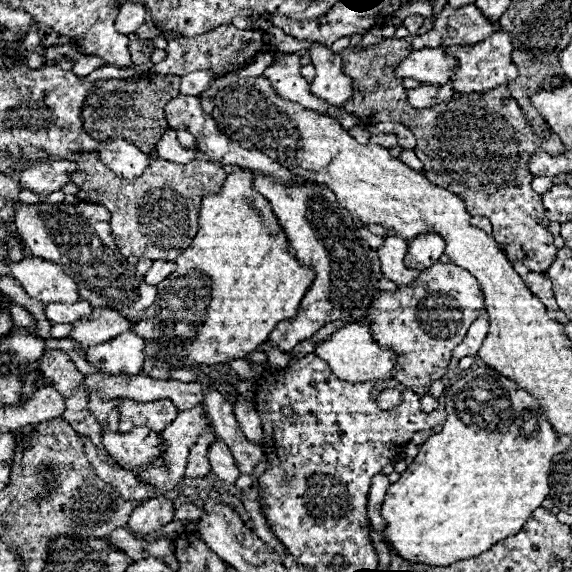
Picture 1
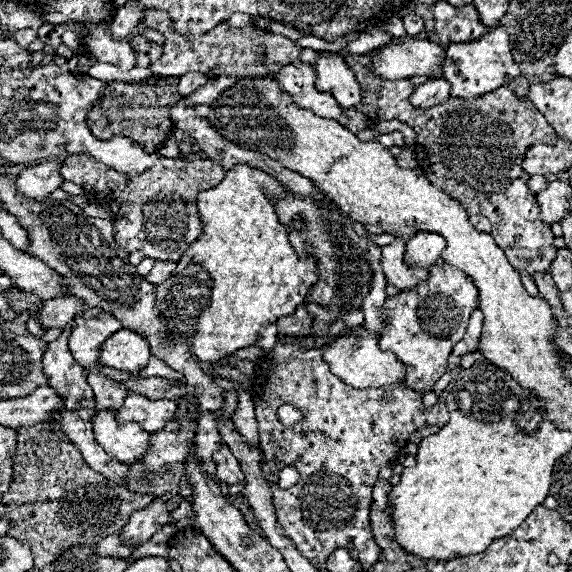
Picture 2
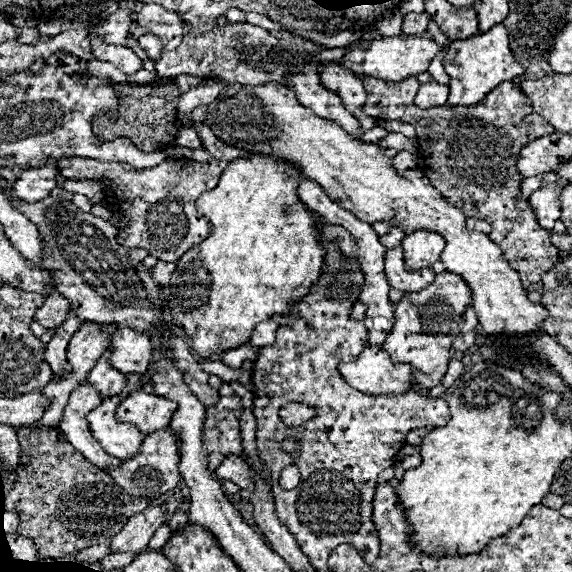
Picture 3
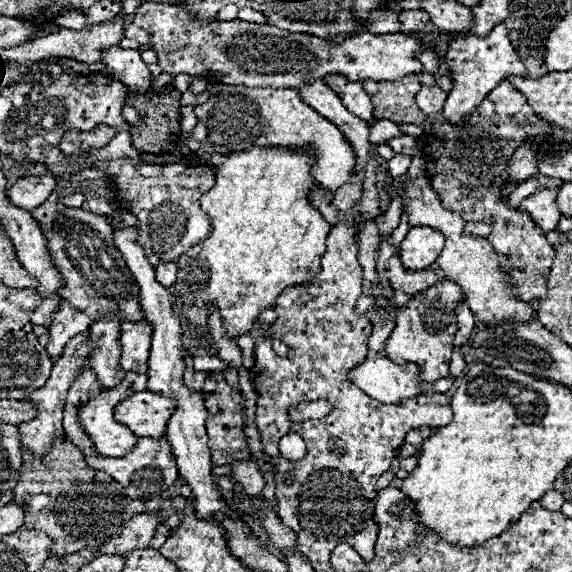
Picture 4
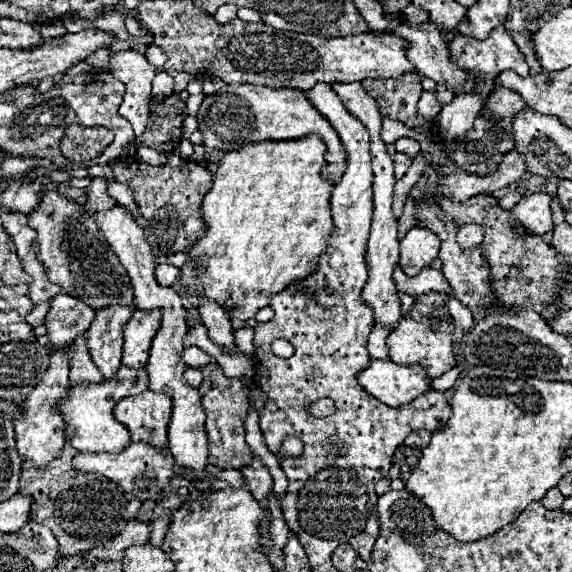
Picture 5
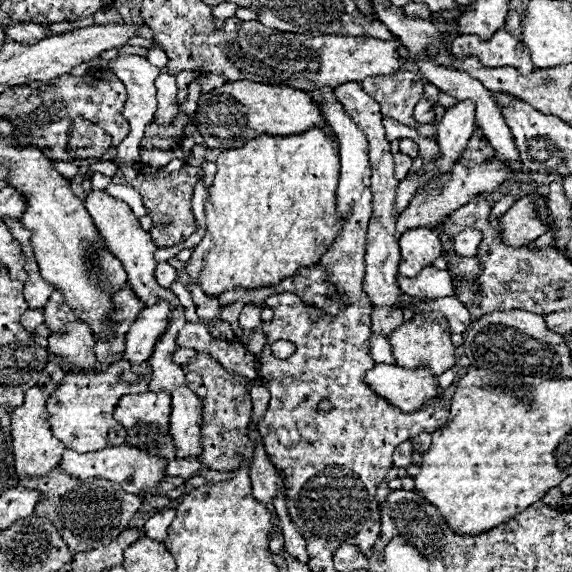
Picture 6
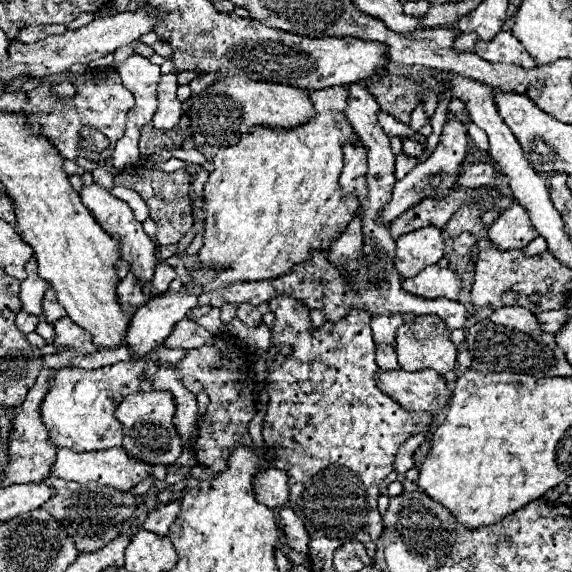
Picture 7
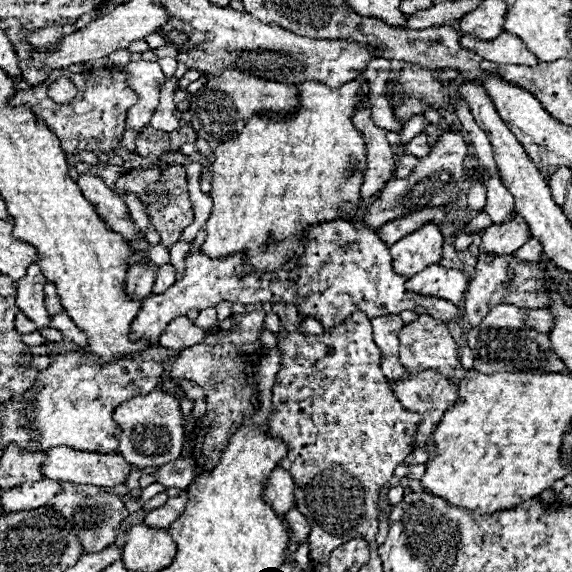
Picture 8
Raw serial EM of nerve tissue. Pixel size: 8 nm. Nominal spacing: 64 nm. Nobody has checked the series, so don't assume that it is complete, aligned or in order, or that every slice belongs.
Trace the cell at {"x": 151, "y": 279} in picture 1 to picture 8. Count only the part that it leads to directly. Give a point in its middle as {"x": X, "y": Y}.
{"x": 167, "y": 275}

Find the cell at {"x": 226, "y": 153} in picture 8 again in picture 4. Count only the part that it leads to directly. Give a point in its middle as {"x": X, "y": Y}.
{"x": 266, "y": 237}

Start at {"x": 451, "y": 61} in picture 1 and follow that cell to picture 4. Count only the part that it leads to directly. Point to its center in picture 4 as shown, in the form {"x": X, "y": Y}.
{"x": 269, "y": 57}

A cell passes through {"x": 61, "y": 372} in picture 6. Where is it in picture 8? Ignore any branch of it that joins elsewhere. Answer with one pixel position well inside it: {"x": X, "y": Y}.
{"x": 17, "y": 467}

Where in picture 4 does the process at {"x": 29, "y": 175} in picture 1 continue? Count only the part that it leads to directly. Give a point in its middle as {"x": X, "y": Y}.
{"x": 28, "y": 191}

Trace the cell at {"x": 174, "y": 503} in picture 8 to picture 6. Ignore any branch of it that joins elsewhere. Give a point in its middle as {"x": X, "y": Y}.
{"x": 156, "y": 528}

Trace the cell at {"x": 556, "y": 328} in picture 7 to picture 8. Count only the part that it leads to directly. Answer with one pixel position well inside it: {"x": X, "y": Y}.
{"x": 543, "y": 321}

